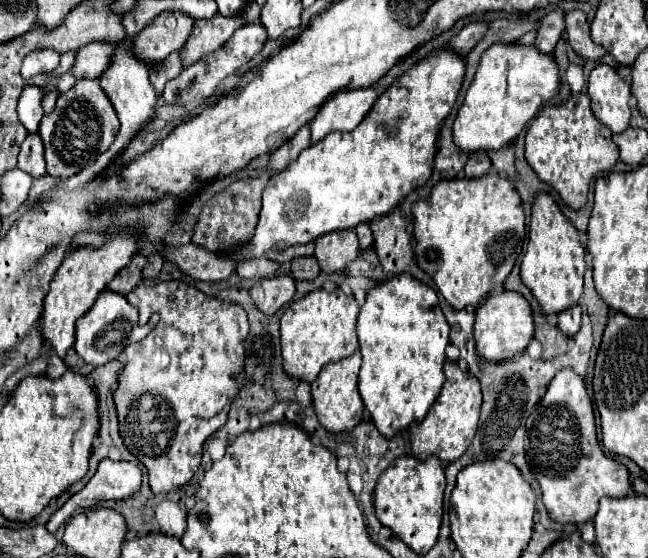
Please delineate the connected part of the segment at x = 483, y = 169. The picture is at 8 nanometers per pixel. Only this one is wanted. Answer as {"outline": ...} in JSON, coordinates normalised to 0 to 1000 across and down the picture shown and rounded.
{"outline":[[[736,269],[724,280],[721,294],[718,294],[718,315],[721,319],[736,319],[736,315],[745,315],[758,305],[758,287],[752,280],[748,269]]]}

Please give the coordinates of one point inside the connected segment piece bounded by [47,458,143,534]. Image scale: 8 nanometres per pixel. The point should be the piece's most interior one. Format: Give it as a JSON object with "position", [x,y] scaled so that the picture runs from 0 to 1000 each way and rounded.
{"position":[174,860]}

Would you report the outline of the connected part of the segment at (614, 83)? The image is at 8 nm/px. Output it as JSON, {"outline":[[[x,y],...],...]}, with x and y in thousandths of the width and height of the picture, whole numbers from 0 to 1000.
{"outline":[[[924,115],[909,133],[906,165],[912,172],[912,197],[934,226],[943,229],[943,237],[955,240],[971,226],[971,176],[974,158],[965,143],[955,140],[952,125]]]}

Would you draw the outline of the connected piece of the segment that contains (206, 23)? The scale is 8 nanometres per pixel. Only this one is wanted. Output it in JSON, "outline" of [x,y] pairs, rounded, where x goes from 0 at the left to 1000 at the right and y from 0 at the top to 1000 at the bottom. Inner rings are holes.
{"outline":[[[366,22],[366,29],[356,29],[356,32],[335,25],[323,36],[301,36],[295,65],[289,68],[285,82],[279,86],[282,122],[289,122],[292,115],[307,111],[313,100],[338,90],[372,43],[375,43],[372,22]]]}

